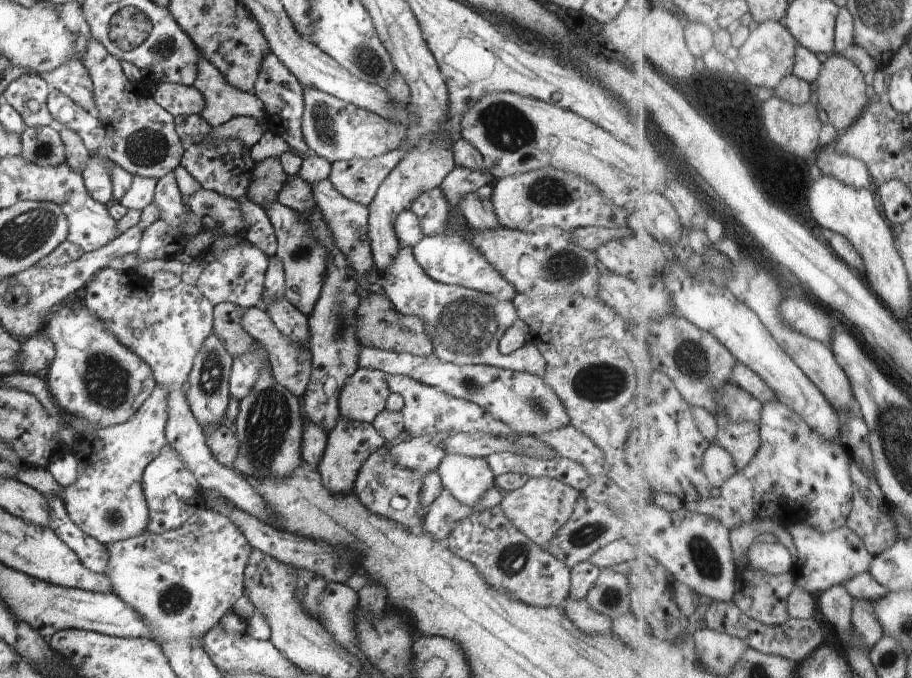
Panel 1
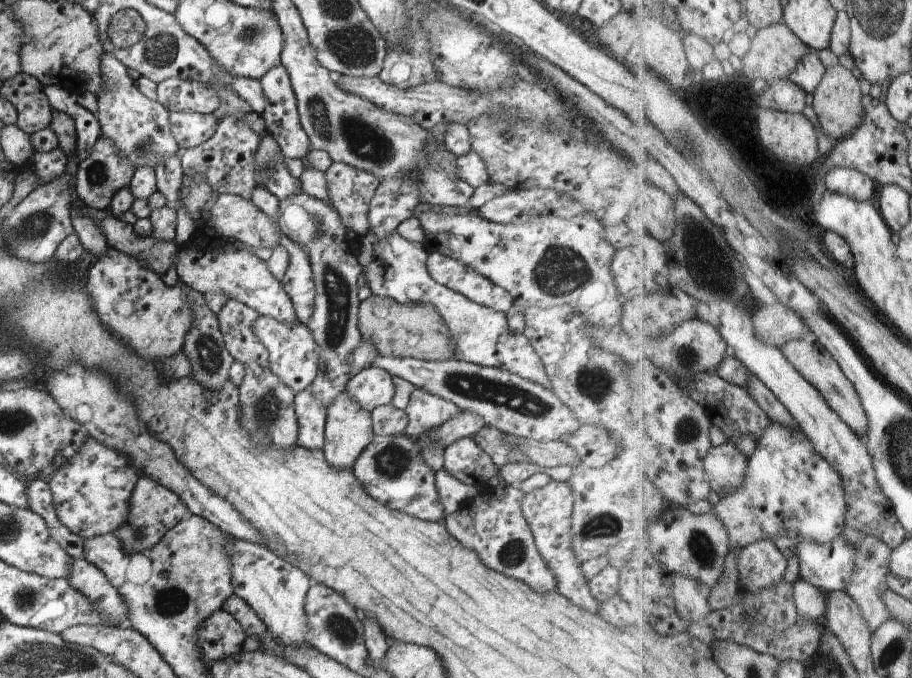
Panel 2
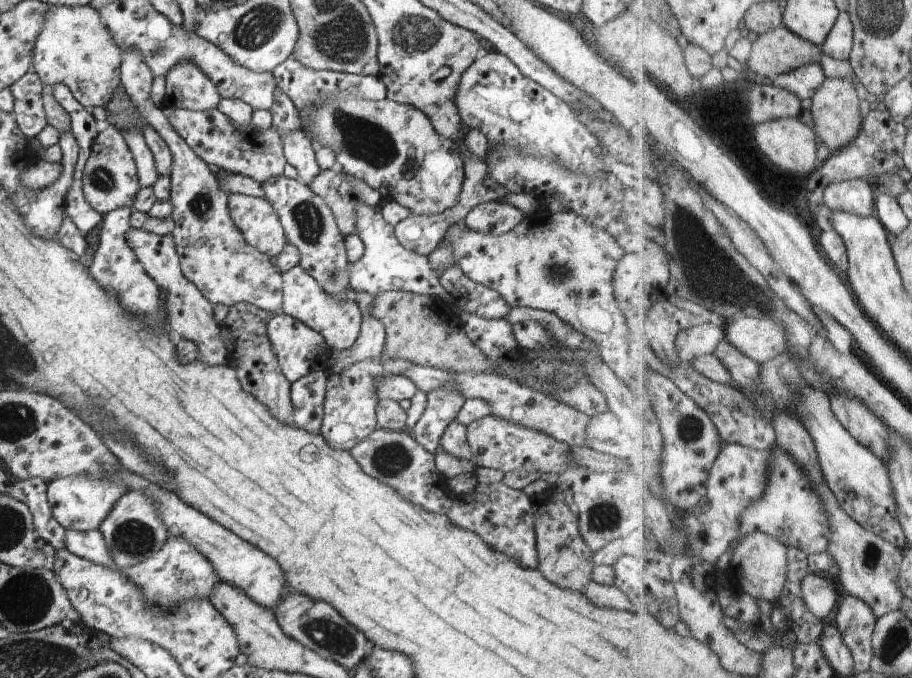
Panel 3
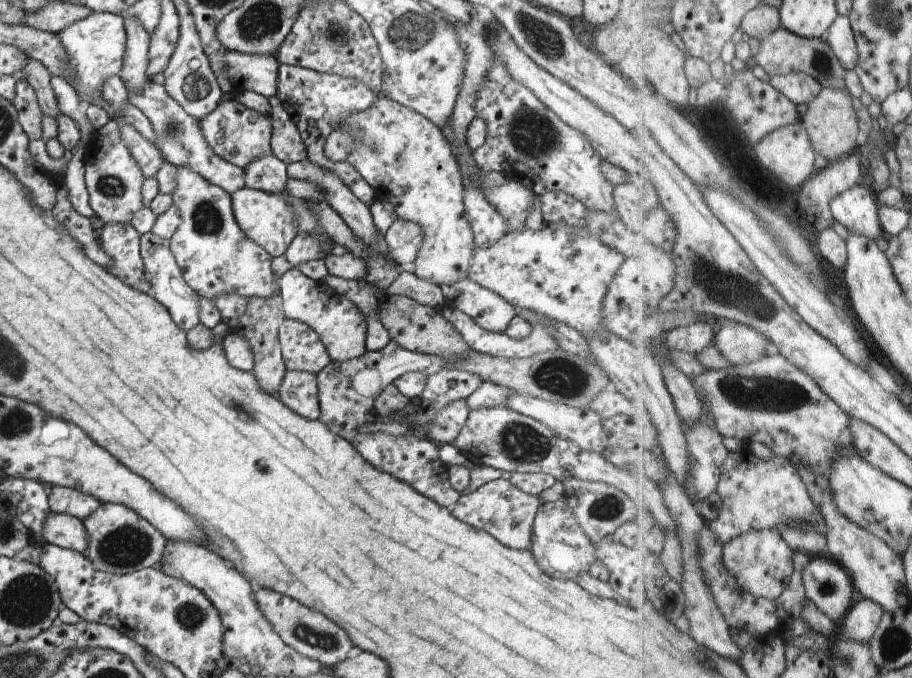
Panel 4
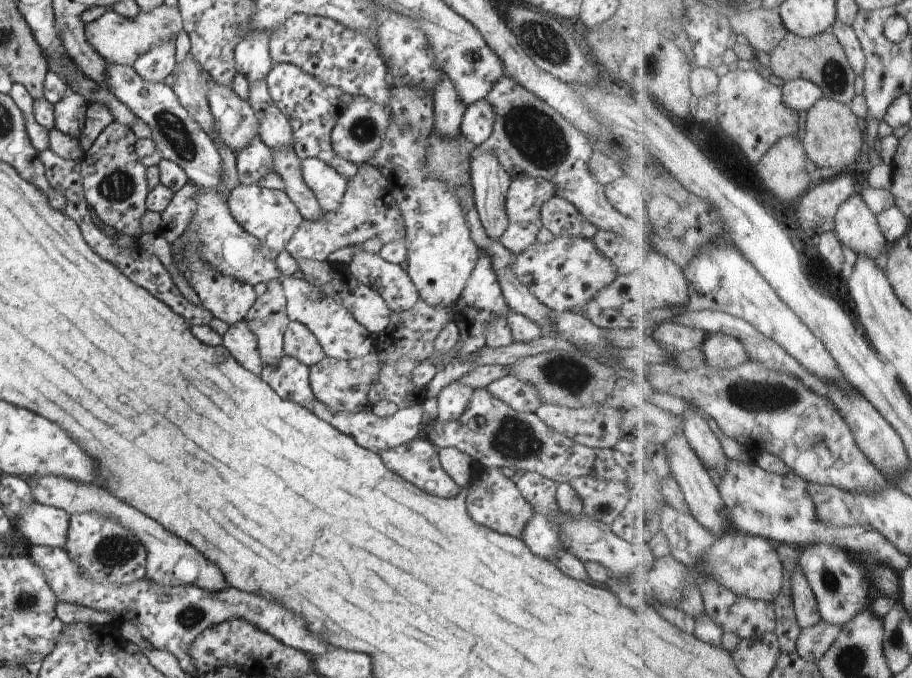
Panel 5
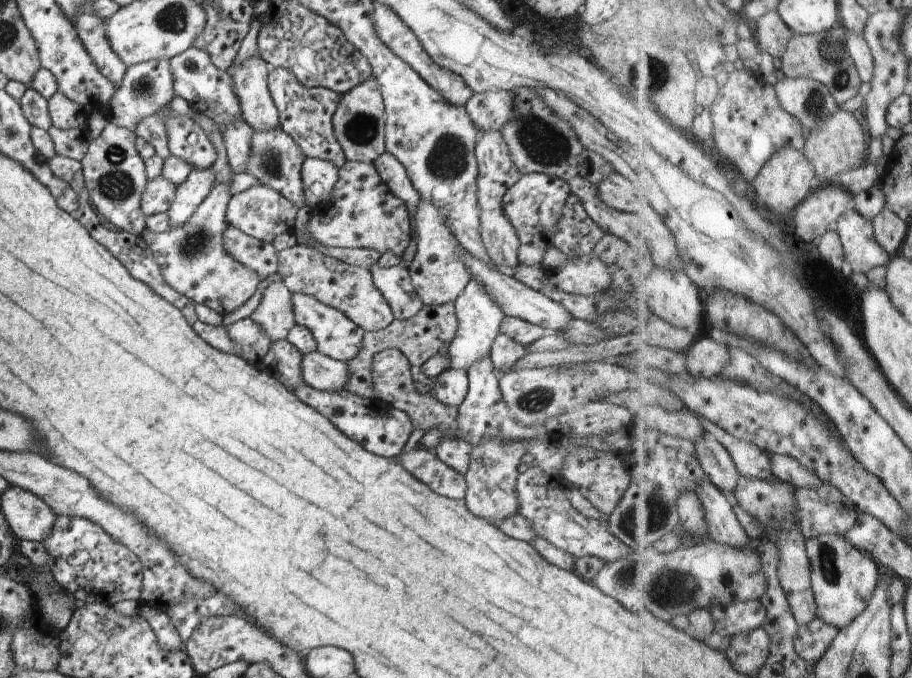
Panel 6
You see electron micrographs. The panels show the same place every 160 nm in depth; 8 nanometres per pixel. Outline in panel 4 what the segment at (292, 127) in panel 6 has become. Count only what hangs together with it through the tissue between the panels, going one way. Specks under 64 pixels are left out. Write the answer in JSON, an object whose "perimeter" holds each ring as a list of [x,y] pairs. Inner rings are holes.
{"perimeter":[[[281,63],[277,74],[276,96],[281,100],[287,113],[298,127],[300,136],[307,148],[307,158],[323,169],[339,176],[359,201],[370,206],[375,201],[374,188],[362,178],[362,175],[347,160],[331,161],[324,154],[323,148],[326,139],[348,116],[366,110],[376,100],[371,88],[353,78],[319,73],[298,65]]]}

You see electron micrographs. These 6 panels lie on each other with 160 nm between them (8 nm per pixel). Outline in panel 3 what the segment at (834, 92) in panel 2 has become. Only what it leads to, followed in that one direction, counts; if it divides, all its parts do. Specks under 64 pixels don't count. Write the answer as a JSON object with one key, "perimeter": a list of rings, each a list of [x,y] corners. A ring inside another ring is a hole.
{"perimeter":[[[829,79],[812,99],[811,112],[814,116],[815,129],[819,138],[830,148],[832,153],[850,146],[865,128],[862,118],[862,98],[858,96],[856,85],[848,79]]]}

